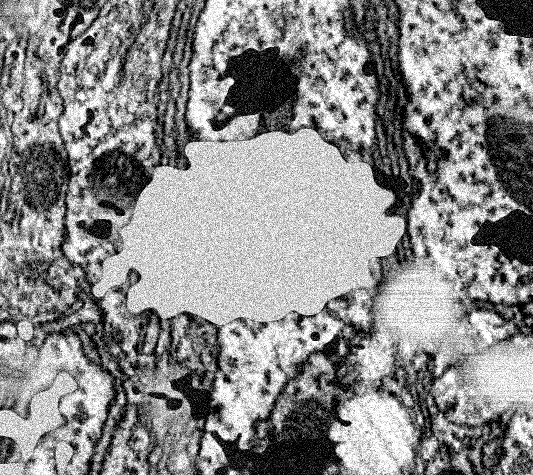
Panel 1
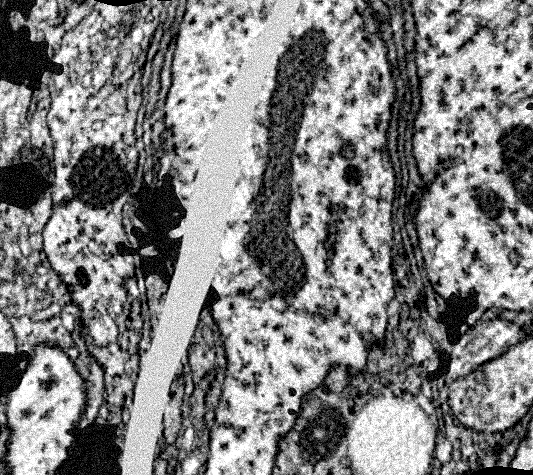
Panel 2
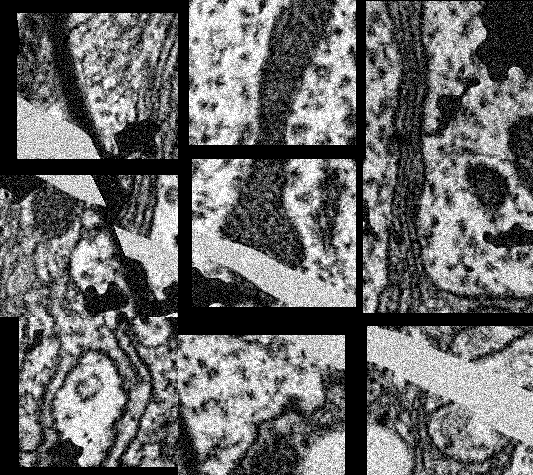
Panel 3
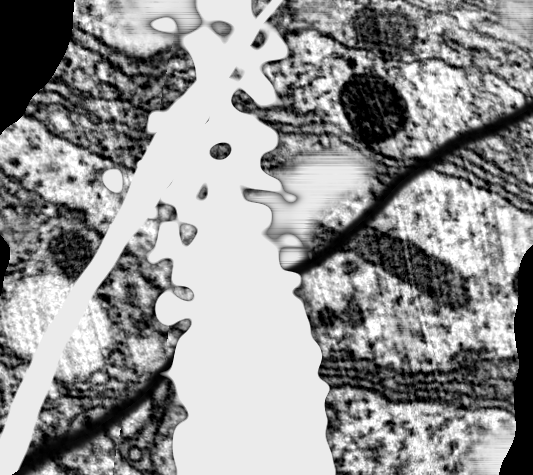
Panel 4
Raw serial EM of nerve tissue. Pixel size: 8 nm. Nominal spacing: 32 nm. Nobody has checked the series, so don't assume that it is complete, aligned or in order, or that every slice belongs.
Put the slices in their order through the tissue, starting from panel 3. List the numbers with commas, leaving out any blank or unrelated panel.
3, 2, 4, 1

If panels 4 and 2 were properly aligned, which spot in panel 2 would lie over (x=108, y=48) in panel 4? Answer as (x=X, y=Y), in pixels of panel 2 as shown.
(x=89, y=416)

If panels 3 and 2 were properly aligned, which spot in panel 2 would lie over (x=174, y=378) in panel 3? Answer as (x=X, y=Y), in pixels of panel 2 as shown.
(x=122, y=381)

